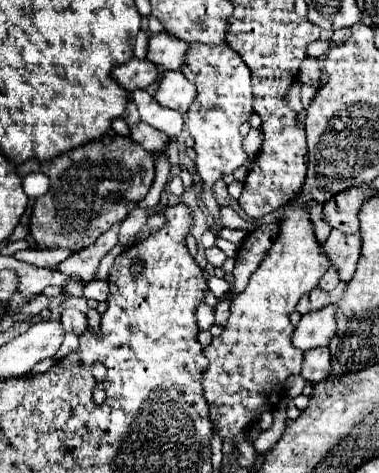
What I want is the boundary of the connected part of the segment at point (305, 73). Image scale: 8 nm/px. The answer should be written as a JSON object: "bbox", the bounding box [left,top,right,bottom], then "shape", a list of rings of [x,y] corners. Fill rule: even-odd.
{"bbox":[299,57,321,89],"shape":[[[307,57],[305,63],[301,65],[299,71],[299,81],[301,83],[311,83],[315,89],[319,89],[319,81],[321,81],[321,69],[319,69],[319,61],[313,57]]]}

